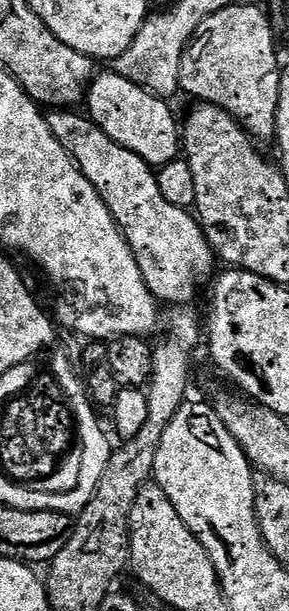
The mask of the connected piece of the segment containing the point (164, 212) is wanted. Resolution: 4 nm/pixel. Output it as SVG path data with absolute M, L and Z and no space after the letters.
M54 112L49 115L52 136L56 136L56 140L81 168L83 176L89 180L92 188L102 197L108 212L114 217L114 222L126 238L126 243L130 245L146 286L155 299L162 304L193 303L198 282L205 283L215 273L214 262L216 263L216 255L211 250L202 227L198 225L197 217L190 210L172 208L172 204L168 204L164 196L160 196L157 173L147 162L140 160L140 156L128 152L126 148L113 142L96 123L90 121L89 117L82 115L81 118L74 113L78 112Z

